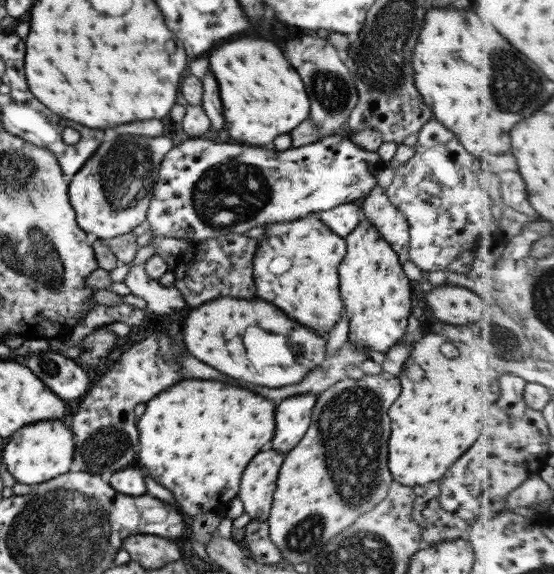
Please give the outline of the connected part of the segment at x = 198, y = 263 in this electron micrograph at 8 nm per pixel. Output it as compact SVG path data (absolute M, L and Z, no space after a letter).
M225 234L225 236L219 236L219 238L205 238L205 240L195 241L188 250L182 252L180 256L176 256L176 264L171 270L175 274L173 286L181 293L189 308L197 307L205 301L219 297L253 299L255 287L251 274L252 258L256 248L257 241L242 234Z

